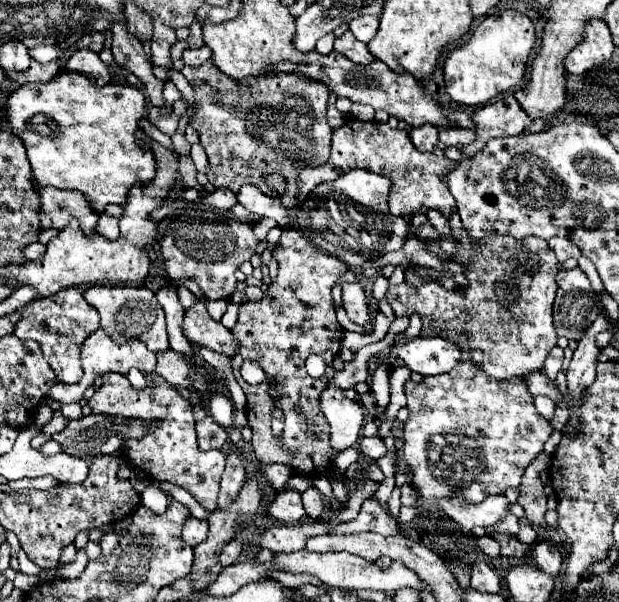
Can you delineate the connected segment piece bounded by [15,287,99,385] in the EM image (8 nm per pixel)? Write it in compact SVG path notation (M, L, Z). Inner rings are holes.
M65 287L53 297L45 299L33 299L21 309L21 319L15 325L15 335L19 339L35 339L47 363L53 367L55 375L59 375L59 383L77 383L83 375L81 367L81 345L85 339L99 329L99 313L93 309L85 297L83 291L77 287Z

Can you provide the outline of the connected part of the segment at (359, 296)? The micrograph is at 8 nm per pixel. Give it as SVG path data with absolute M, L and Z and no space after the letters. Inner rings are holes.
M345 283L343 285L343 309L347 317L357 325L369 323L369 299L359 283Z

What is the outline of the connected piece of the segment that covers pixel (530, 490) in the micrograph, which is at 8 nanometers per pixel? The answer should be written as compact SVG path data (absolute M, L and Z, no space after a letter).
M545 452L539 453L525 470L519 485L519 499L517 503L525 509L527 519L535 527L545 527L545 511L547 511L547 497L543 493L543 482L540 473L549 468L551 456Z

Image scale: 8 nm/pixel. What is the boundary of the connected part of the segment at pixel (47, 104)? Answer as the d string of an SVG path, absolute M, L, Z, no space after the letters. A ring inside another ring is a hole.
M63 71L59 73L57 77L53 77L51 81L47 83L27 83L27 85L21 85L17 91L11 93L9 101L7 101L7 121L13 129L13 133L17 137L21 137L25 149L27 149L27 157L29 157L29 163L31 163L31 169L33 169L33 179L41 185L41 187L57 187L57 189L73 189L73 191L81 191L87 199L87 203L91 205L91 209L95 213L103 213L105 207L109 203L117 203L117 205L125 205L127 203L127 195L131 191L131 187L135 185L143 185L143 183L151 183L157 175L157 161L153 157L153 151L149 149L149 145L143 141L143 139L137 139L137 131L139 131L139 121L145 117L145 95L141 89L135 89L131 85L117 85L117 83L109 83L105 87L97 87L93 81L89 81L89 77L81 75L81 73L69 73L69 71Z

